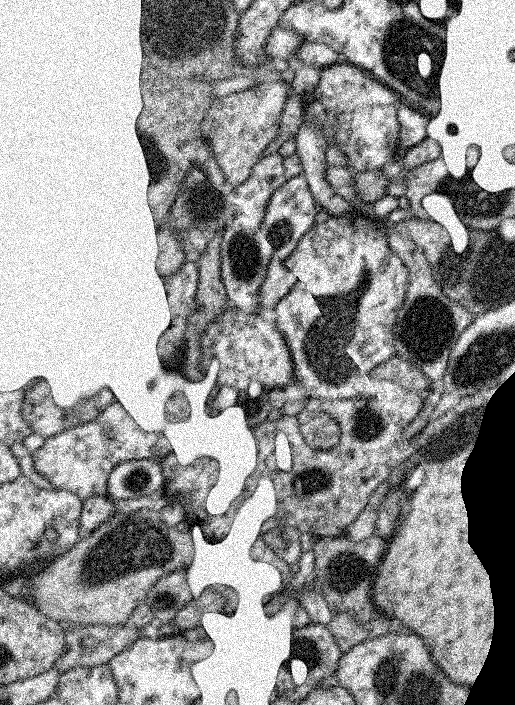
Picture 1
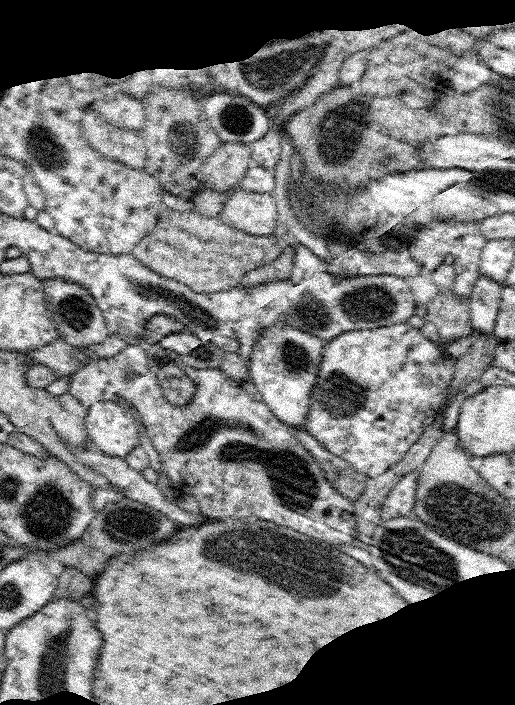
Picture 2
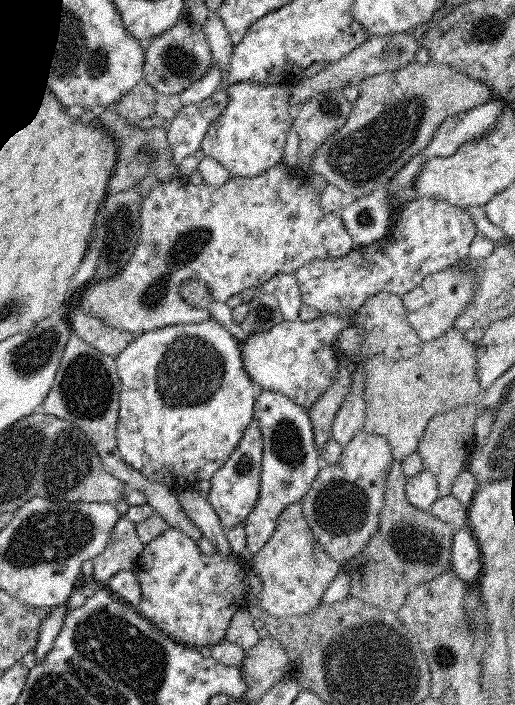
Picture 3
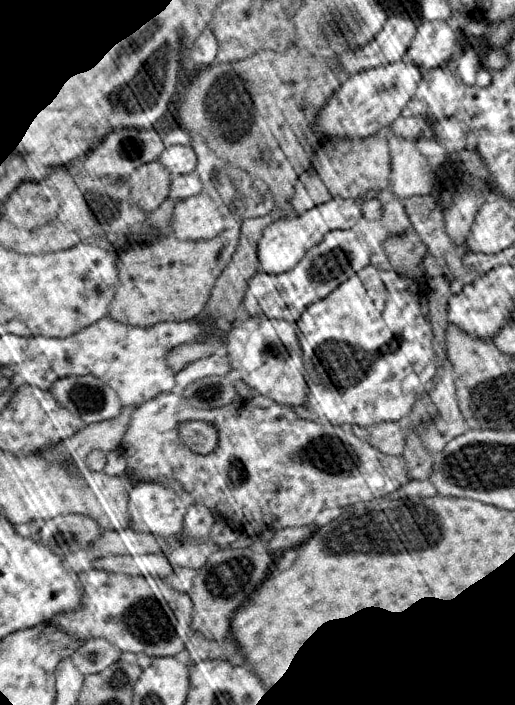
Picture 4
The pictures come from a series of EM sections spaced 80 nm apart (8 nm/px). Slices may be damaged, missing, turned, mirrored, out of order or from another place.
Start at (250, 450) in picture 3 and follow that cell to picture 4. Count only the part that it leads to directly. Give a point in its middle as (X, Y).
(339, 256)

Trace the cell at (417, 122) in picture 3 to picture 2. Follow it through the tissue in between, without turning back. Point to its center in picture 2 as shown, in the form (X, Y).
(0, 378)

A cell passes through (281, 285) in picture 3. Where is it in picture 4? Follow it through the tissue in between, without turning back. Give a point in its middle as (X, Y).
(217, 365)

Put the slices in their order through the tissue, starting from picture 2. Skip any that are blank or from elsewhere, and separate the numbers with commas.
2, 4, 1, 3

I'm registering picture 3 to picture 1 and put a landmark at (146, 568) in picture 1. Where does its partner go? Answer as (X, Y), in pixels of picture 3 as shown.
(350, 133)

